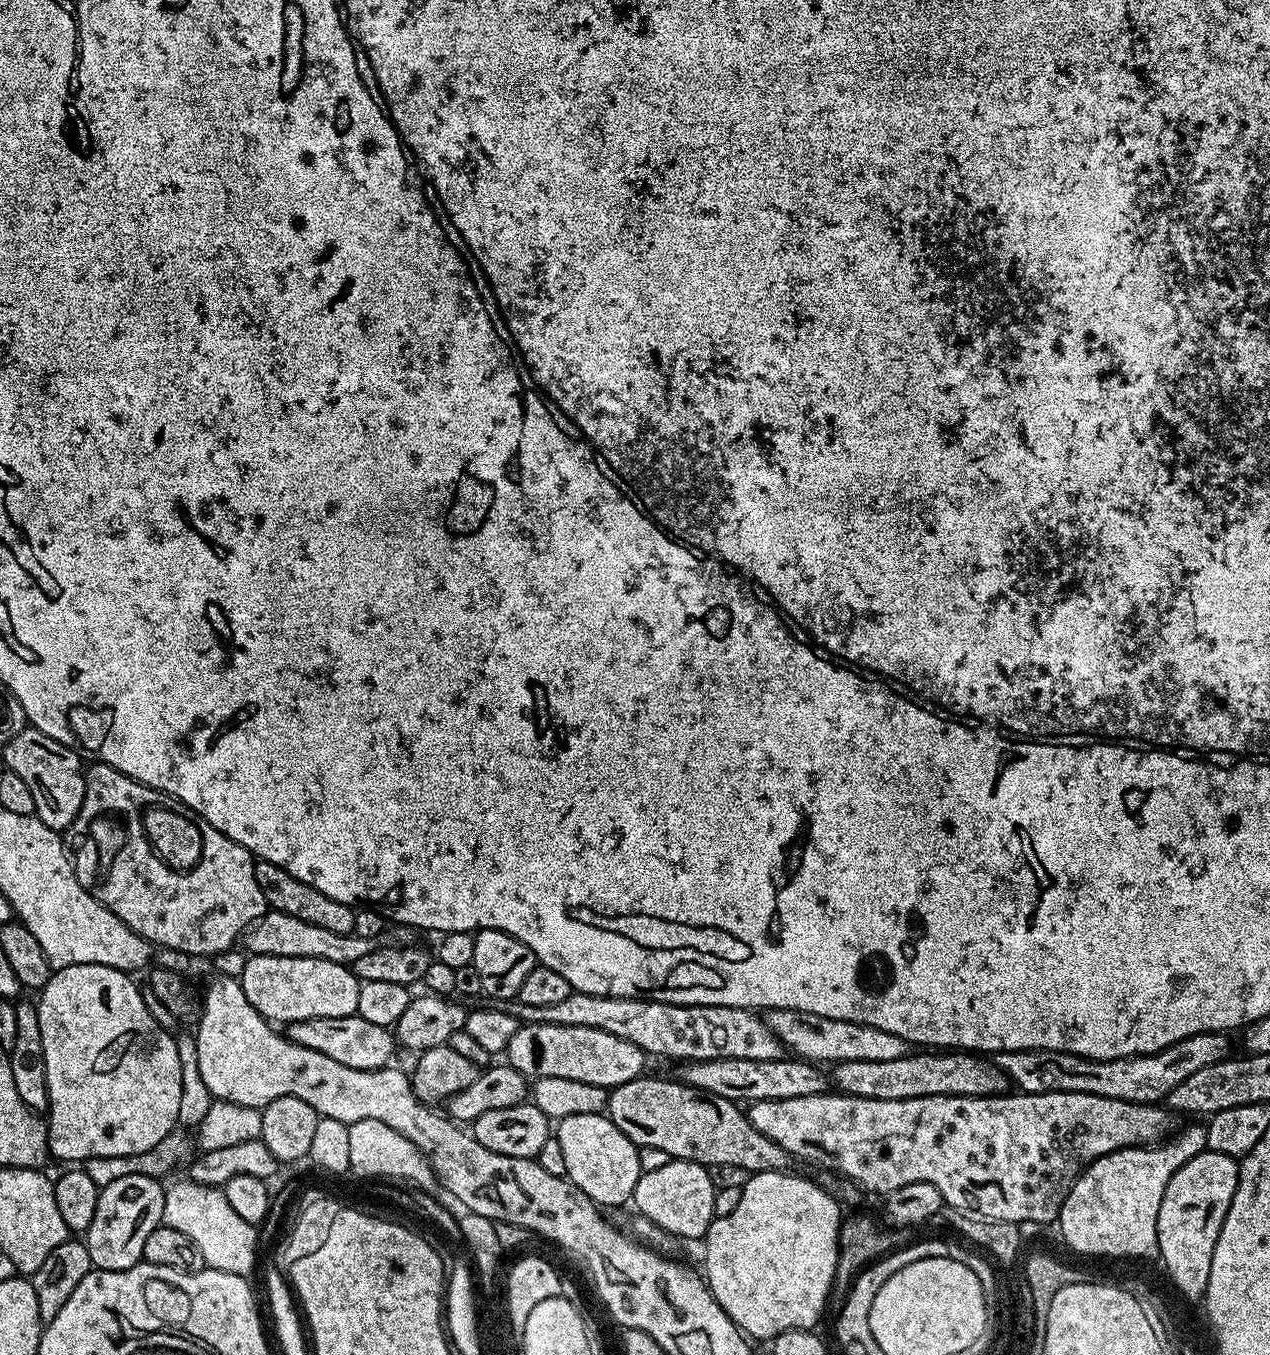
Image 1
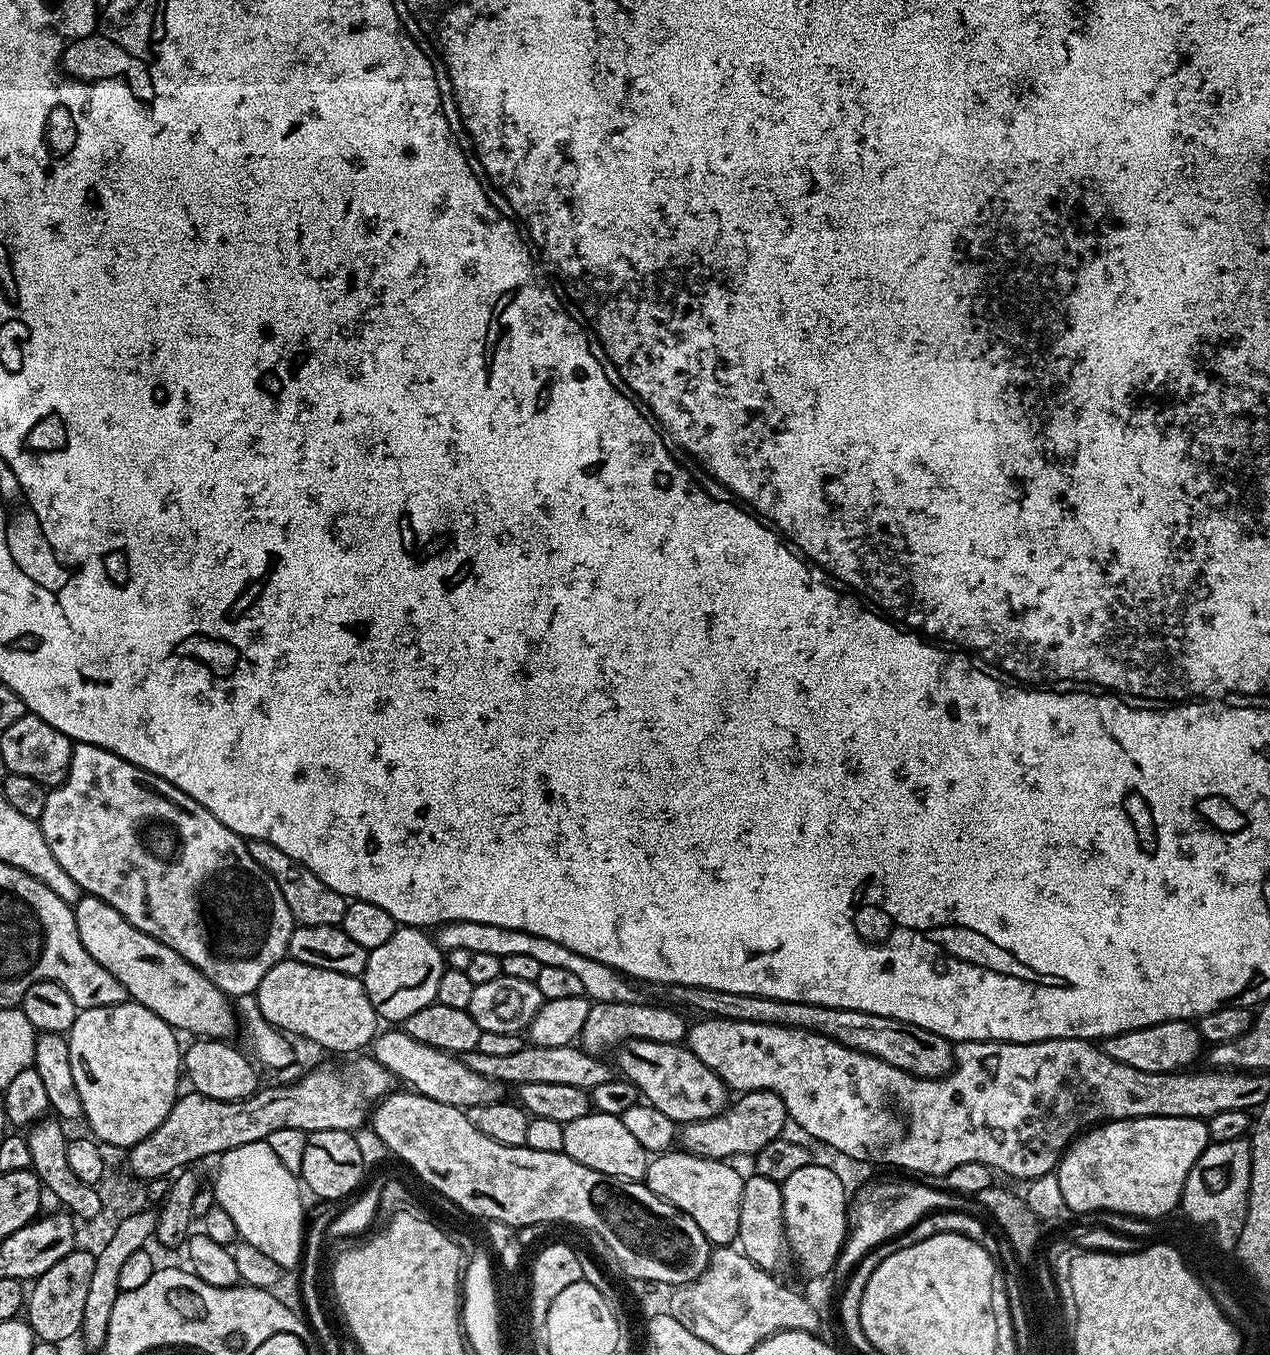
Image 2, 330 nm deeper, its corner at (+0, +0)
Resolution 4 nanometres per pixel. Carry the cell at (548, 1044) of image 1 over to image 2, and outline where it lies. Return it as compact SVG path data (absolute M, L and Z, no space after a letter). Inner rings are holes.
M630 1002L593 1003L590 1014L586 1014L586 1026L582 1026L579 1047L593 1054L615 1049L624 1040L649 1040L650 1042L670 1042L679 1044L688 1035L689 1021L684 1021L681 1011L667 1003L631 1004Z

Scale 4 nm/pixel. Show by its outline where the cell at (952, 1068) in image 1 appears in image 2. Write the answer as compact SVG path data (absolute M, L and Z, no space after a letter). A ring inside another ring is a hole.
M758 1090L737 1095L714 1118L702 1122L685 1124L679 1129L678 1144L683 1151L693 1152L696 1156L705 1156L711 1160L728 1160L732 1156L751 1157L766 1142L781 1139L780 1127L786 1124L788 1111L776 1092ZM736 1100L736 1101L735 1101Z

